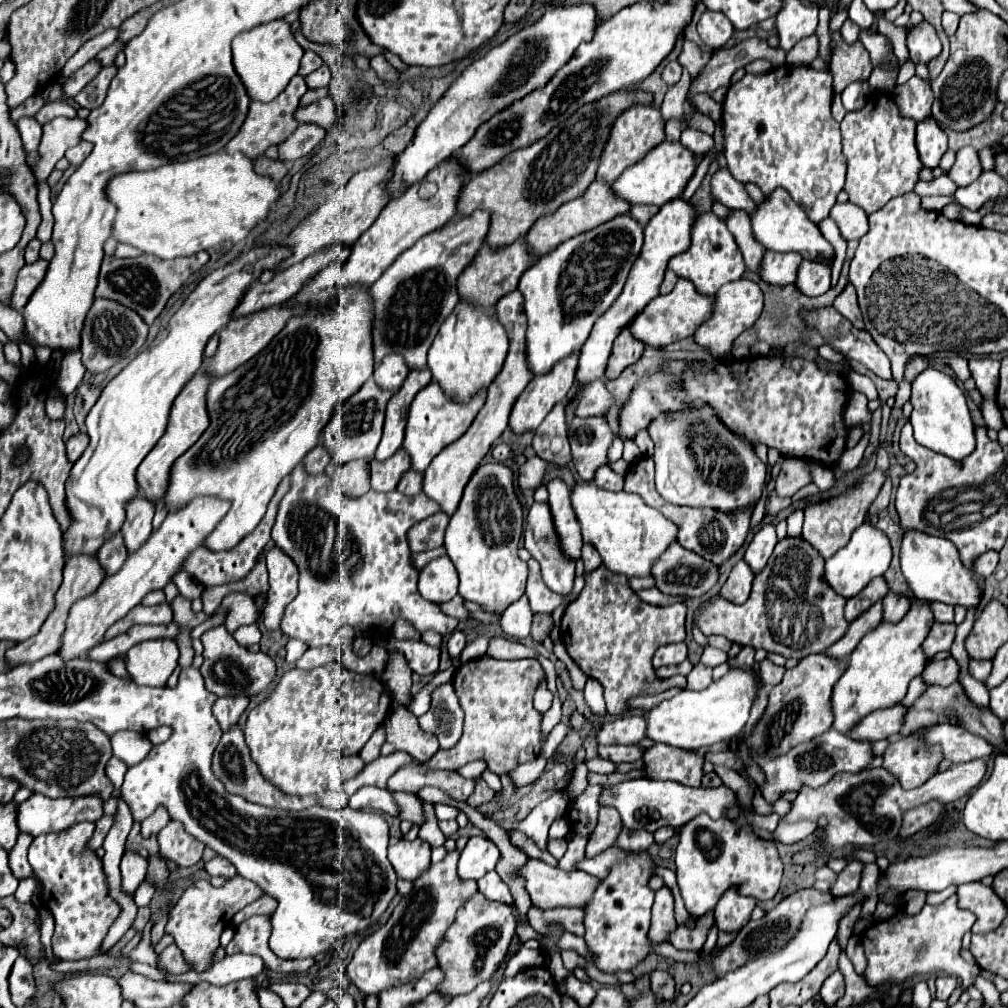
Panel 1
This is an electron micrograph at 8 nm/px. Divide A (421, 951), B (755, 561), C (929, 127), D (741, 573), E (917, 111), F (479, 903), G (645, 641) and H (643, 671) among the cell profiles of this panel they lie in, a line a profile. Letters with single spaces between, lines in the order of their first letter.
A
B
C
D
E
F
G H

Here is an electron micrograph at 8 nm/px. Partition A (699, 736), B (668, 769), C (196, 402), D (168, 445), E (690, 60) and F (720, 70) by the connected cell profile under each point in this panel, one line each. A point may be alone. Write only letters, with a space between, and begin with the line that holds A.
A
B
C D
E
F

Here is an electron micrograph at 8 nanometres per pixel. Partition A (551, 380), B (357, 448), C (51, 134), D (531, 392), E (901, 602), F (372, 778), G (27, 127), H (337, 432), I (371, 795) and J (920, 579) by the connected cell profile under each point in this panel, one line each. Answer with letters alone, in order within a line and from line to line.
A D
B H
C
E
F
G
I
J

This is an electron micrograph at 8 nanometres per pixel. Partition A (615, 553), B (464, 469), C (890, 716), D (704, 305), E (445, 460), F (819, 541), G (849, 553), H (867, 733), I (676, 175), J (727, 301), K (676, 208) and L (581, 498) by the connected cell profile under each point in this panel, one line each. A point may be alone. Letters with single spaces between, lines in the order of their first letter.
A L
B E
C H
D
F
G
I
J
K

